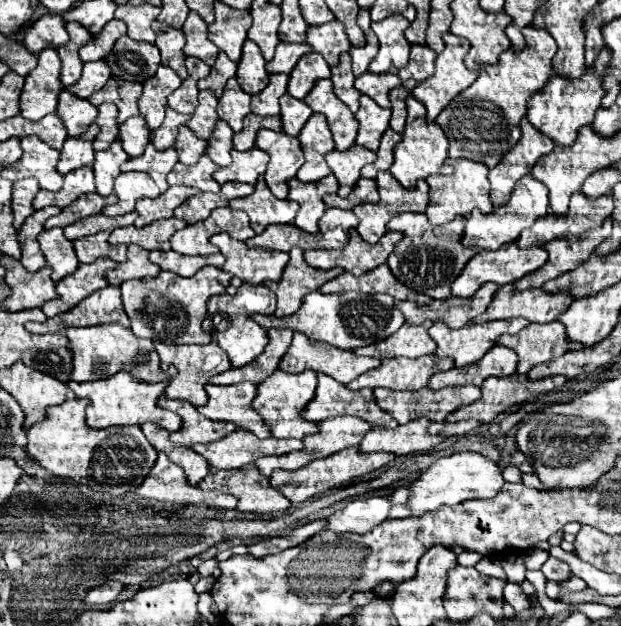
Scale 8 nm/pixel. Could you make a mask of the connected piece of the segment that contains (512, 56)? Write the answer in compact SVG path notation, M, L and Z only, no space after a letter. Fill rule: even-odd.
M527 27L523 37L527 45L521 53L509 49L499 57L497 65L485 65L477 81L459 93L437 117L435 123L449 139L449 157L477 161L493 169L521 139L519 121L527 113L527 101L549 83L553 75L551 61L557 53L557 45L547 31Z

